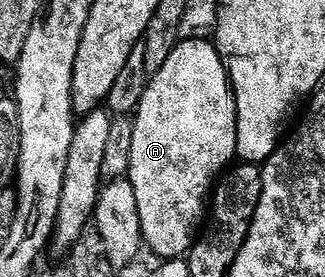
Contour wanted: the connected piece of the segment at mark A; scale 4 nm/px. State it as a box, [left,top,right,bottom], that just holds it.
[129,40,237,259]

